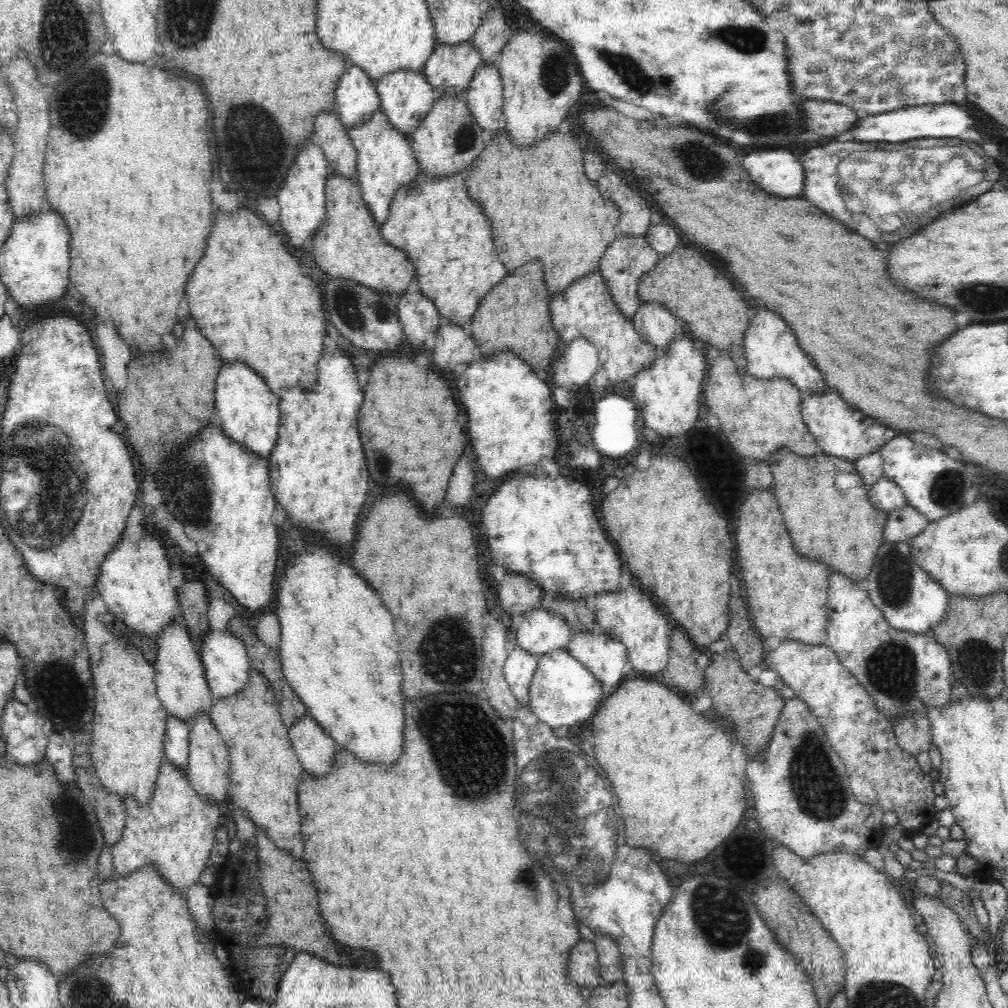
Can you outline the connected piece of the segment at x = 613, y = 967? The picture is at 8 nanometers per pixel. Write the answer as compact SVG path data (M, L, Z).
M596 934L595 946L598 952L598 966L600 976L604 983L612 983L623 980L624 976L624 959L618 945L614 939L604 934Z

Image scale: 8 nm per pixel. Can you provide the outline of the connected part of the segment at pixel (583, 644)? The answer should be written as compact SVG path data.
M572 631L566 649L600 681L600 686L613 688L620 684L628 659L626 647L618 639L599 631Z

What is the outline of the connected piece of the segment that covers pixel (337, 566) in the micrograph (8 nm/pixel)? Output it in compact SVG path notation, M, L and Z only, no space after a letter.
M312 542L296 558L292 558L288 562L288 566L284 570L284 576L278 582L278 588L280 588L278 596L275 596L275 598L278 598L278 610L273 611L276 613L280 623L281 641L278 649L281 667L288 685L292 687L292 691L296 693L296 696L307 708L307 714L322 727L326 735L334 739L335 745L339 750L350 751L354 757L360 758L360 761L372 762L372 758L376 758L376 762L380 762L380 758L384 758L384 762L388 762L388 758L396 758L396 754L400 754L400 732L405 729L405 696L402 698L401 687L403 670L401 669L398 638L396 638L396 633L394 632L392 616L382 606L382 602L376 596L376 592L352 570L352 566L344 558L336 556L330 548L320 546L320 544L312 544Z

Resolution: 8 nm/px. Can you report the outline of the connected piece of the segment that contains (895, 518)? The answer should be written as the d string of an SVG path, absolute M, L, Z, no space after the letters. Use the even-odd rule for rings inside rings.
M907 504L903 509L892 511L888 515L883 530L883 541L905 546L908 540L920 534L928 523L924 515Z

